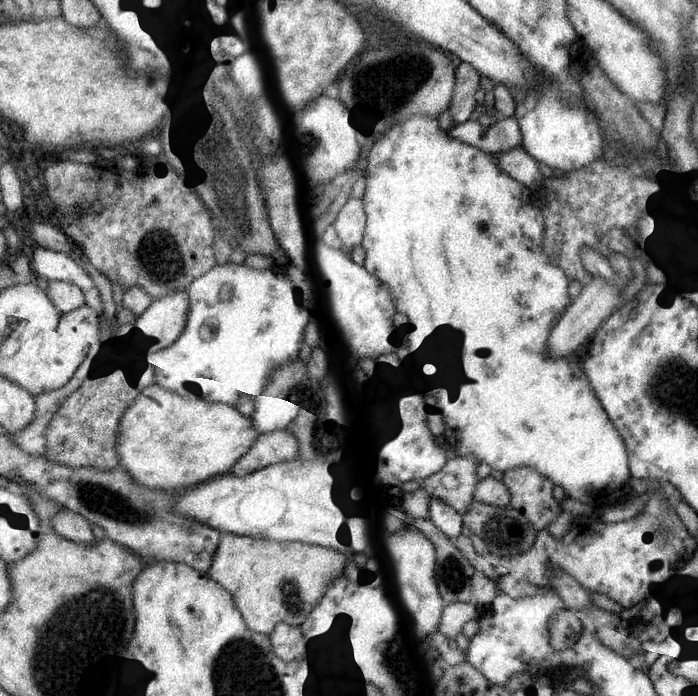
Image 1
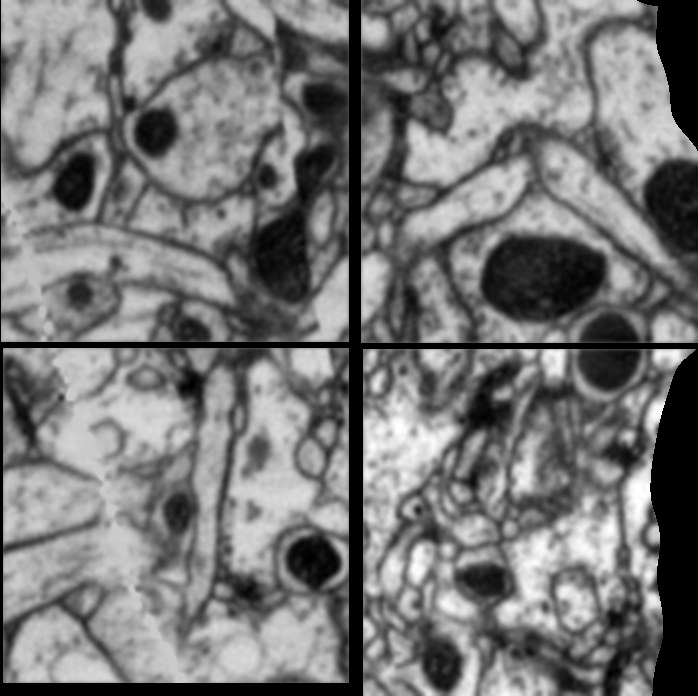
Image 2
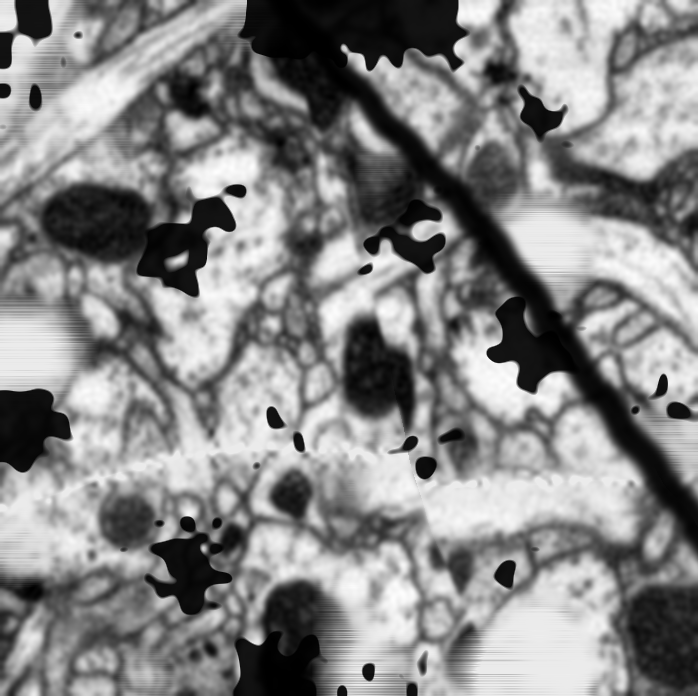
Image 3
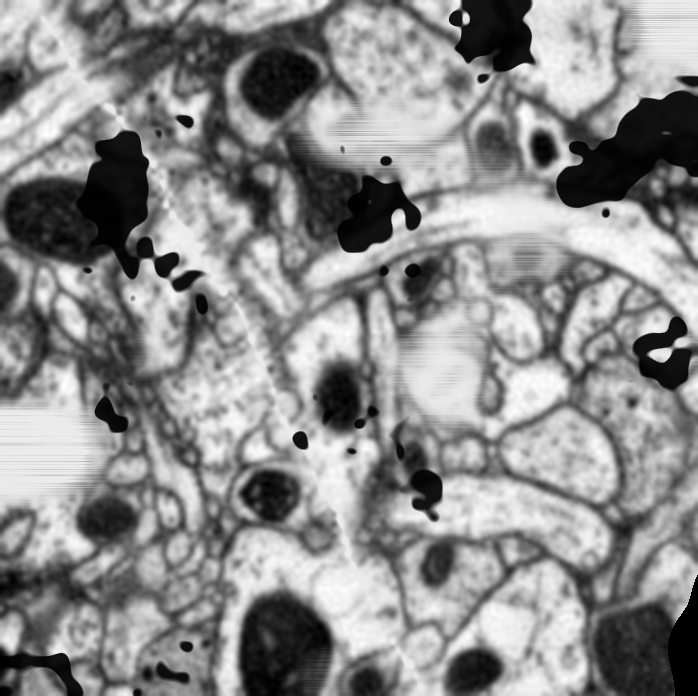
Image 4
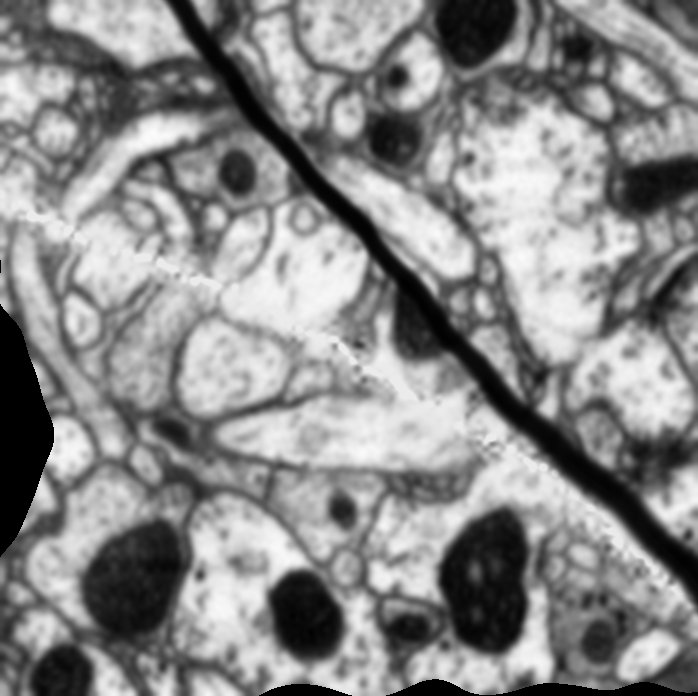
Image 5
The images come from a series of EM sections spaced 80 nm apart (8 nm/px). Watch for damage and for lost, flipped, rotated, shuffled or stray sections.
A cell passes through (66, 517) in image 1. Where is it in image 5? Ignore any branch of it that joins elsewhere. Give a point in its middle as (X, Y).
(143, 460)

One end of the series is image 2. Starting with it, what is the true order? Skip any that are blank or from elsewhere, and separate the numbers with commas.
2, 4, 3, 5, 1

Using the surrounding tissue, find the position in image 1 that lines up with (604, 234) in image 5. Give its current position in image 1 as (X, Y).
(524, 290)

